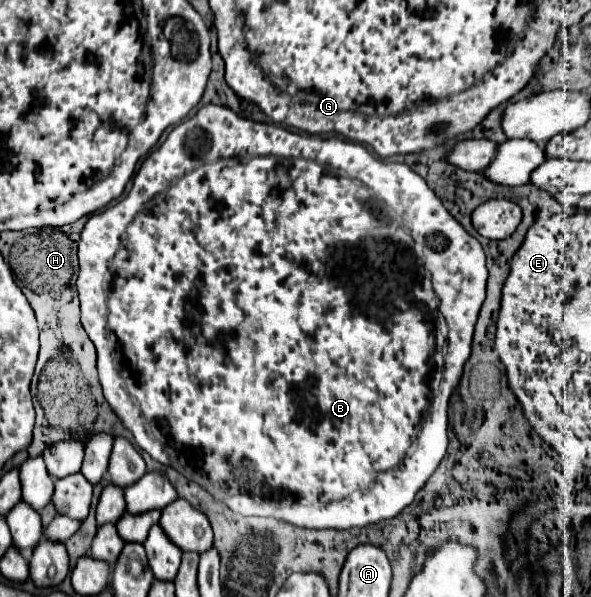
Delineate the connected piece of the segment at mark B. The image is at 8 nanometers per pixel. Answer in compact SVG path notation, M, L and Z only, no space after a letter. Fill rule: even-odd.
M206 104L192 118L178 124L168 134L166 142L146 156L134 176L130 194L126 194L122 202L94 214L86 222L78 242L78 260L82 326L100 354L98 370L106 400L124 426L134 434L136 444L144 452L162 464L178 468L186 478L198 480L200 486L204 486L216 500L228 504L236 514L272 516L308 528L360 528L400 514L408 504L412 504L416 492L426 484L444 458L448 446L448 398L458 386L458 372L462 374L462 366L470 356L474 324L486 298L488 270L482 244L460 226L460 222L430 190L426 180L410 170L410 166L398 162L386 164L372 156L364 146L348 140L290 132L276 124L240 118L226 106ZM416 248L422 248L422 254L418 254ZM440 316L446 318L446 328L450 326L452 334L458 334L458 348L448 346L450 356L442 360L440 376L436 370L434 390L434 386L430 386L430 358L438 344L436 320ZM108 356L112 358L112 368L116 372L106 374L102 370L110 366L106 362ZM444 382L446 390L438 388L438 384L442 386Z

